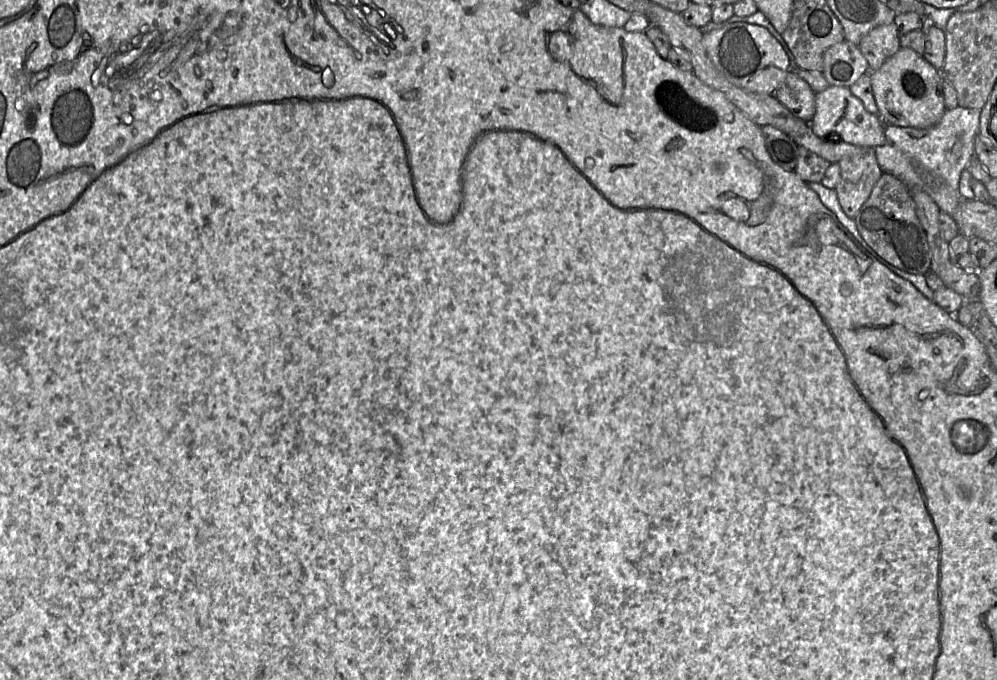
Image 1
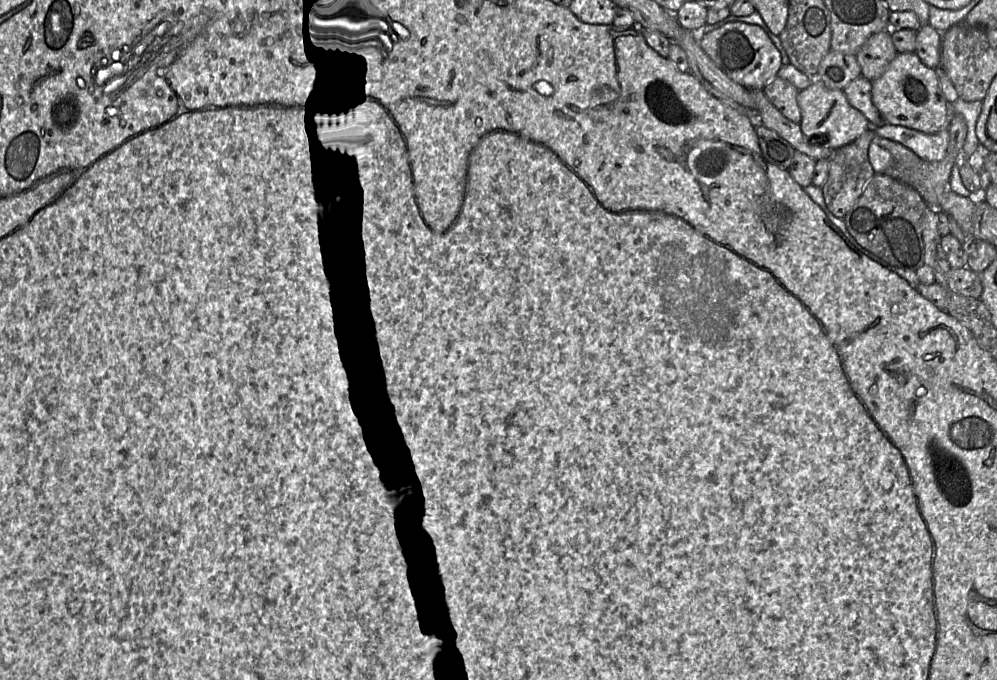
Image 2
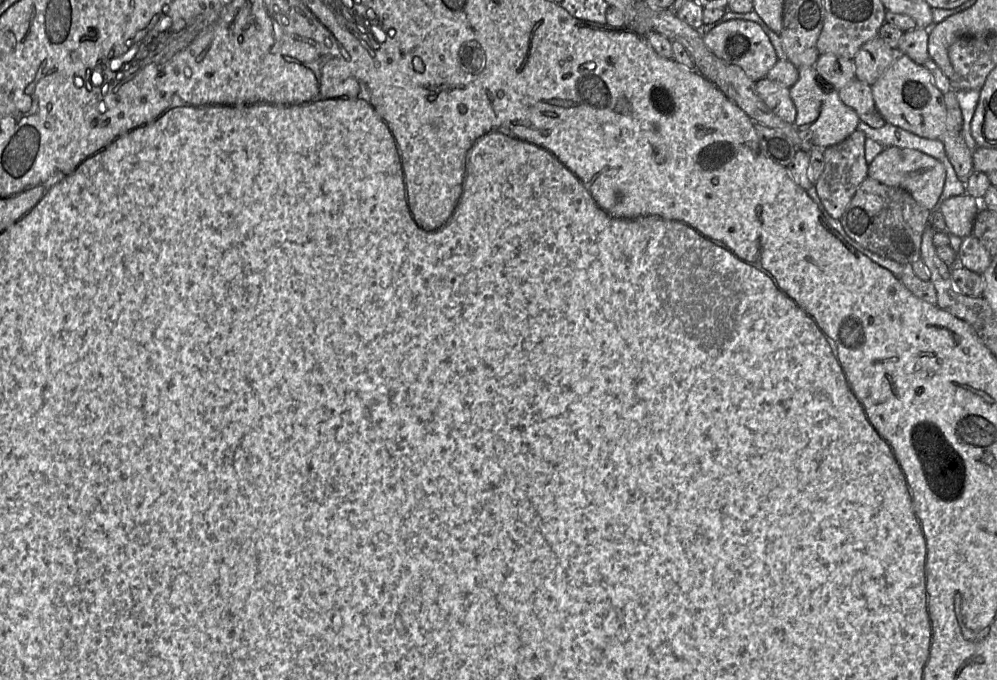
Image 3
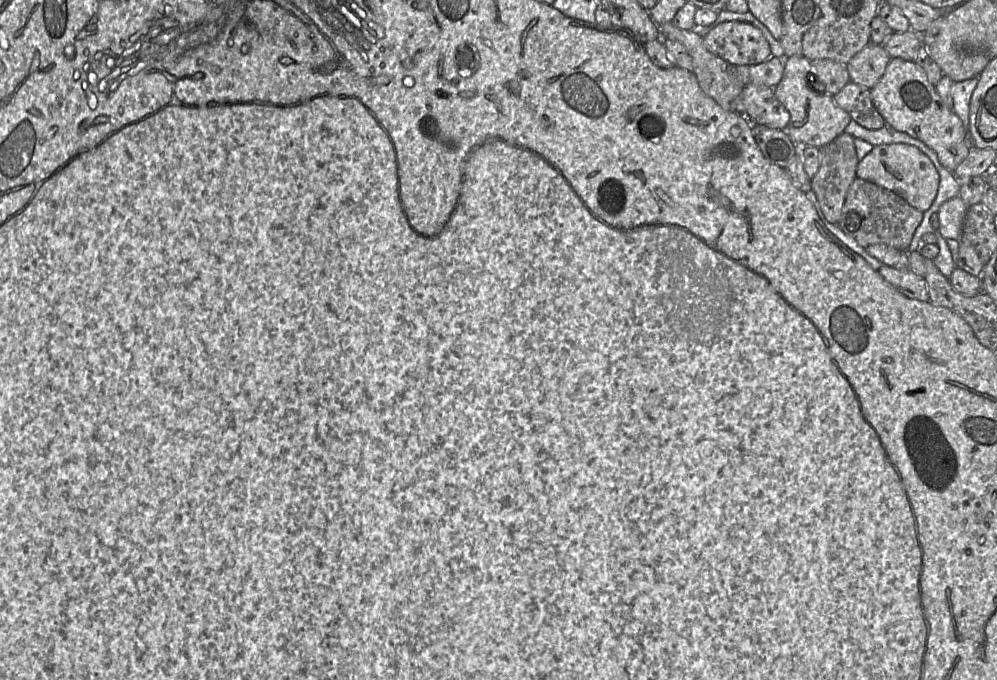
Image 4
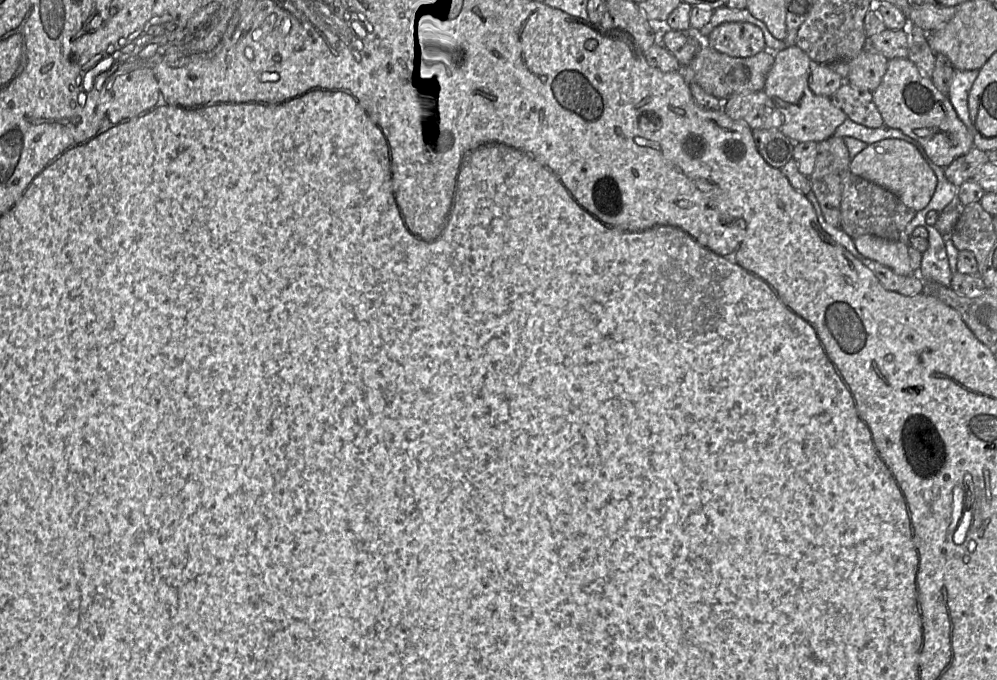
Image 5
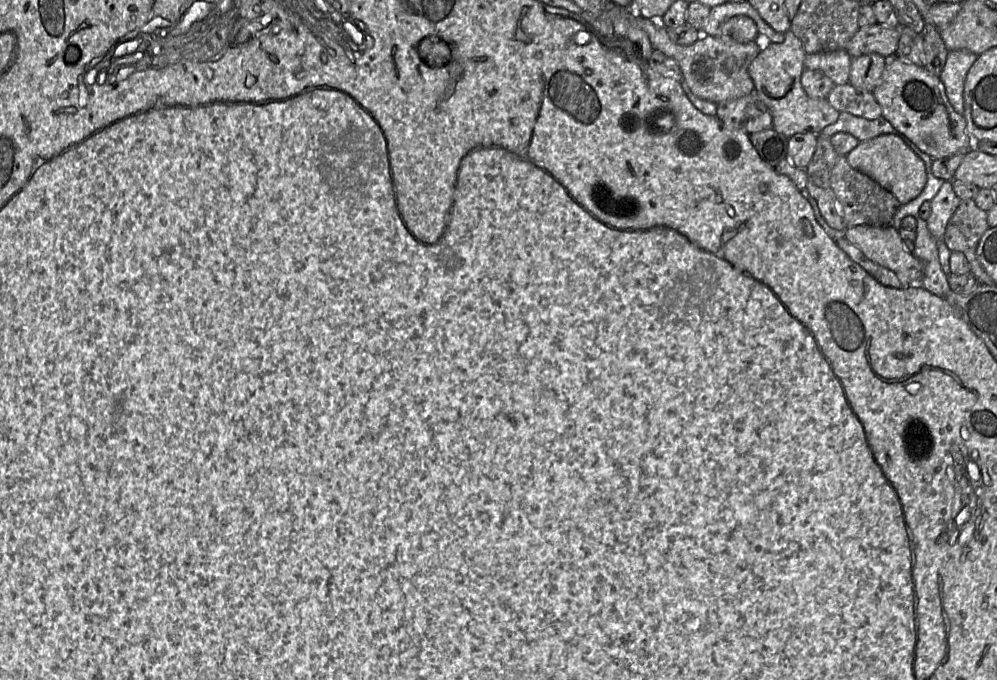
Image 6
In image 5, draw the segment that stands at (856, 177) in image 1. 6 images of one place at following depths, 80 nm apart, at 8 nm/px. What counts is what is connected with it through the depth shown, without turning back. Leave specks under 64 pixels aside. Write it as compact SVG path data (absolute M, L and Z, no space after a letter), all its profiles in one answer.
M832 136L817 145L817 156L813 172L809 177L811 191L814 193L826 222L840 227L840 203L843 180L851 172L851 157L842 137Z

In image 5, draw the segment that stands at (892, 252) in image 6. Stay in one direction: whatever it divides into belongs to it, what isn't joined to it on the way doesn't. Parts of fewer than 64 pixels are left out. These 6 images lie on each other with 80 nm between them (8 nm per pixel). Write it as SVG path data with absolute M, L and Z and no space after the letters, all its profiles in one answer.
M862 235L854 239L859 253L894 271L898 275L916 274L912 269L908 245L901 240L890 241L873 235Z

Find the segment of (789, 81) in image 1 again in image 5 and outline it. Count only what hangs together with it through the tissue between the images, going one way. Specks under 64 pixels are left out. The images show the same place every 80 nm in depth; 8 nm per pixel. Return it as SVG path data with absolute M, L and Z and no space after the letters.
M763 90L732 95L723 101L721 109L752 130L780 129L783 123L781 112Z

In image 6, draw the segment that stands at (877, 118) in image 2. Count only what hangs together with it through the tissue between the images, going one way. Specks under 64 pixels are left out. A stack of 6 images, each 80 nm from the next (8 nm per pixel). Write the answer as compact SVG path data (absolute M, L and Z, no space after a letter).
M849 83L835 85L826 99L839 112L847 112L868 120L882 116L881 107L873 94L858 90Z

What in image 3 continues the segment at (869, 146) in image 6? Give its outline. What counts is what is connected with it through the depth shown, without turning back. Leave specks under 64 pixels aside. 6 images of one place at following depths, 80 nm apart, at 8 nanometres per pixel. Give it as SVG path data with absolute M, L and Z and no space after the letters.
M891 146L885 147L868 165L868 177L906 190L922 207L931 211L943 191L946 170L939 160L921 151Z

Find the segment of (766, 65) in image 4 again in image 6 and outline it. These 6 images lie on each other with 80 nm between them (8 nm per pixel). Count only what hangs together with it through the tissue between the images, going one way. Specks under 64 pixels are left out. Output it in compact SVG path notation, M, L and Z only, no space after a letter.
M635 14L635 22L647 33L653 49L663 52L678 63L682 77L693 94L699 98L718 104L754 92L754 83L748 68L763 47L764 43L759 39L739 43L720 36L701 35L695 43L682 46L670 39L667 29L658 21Z

